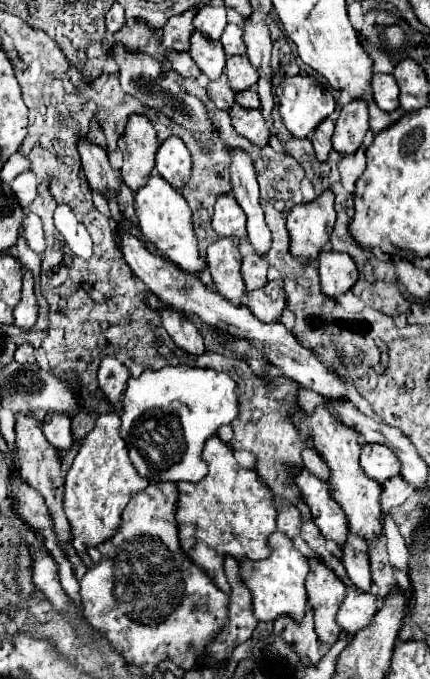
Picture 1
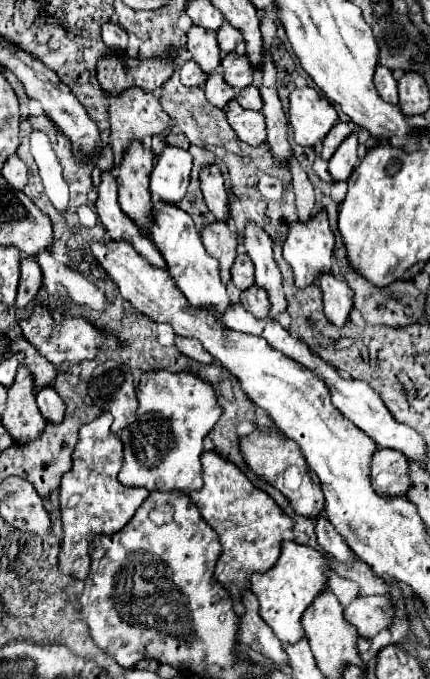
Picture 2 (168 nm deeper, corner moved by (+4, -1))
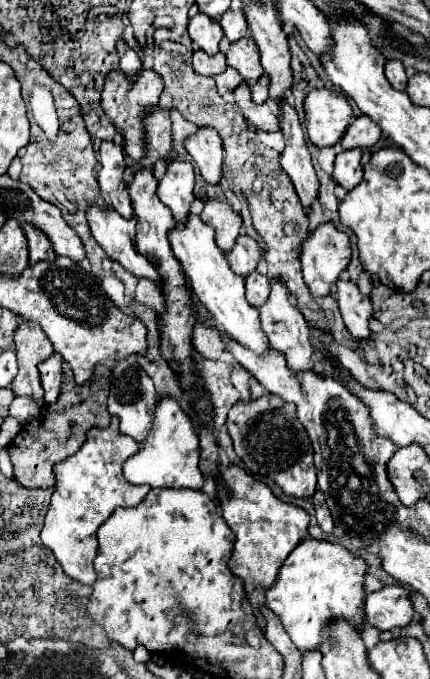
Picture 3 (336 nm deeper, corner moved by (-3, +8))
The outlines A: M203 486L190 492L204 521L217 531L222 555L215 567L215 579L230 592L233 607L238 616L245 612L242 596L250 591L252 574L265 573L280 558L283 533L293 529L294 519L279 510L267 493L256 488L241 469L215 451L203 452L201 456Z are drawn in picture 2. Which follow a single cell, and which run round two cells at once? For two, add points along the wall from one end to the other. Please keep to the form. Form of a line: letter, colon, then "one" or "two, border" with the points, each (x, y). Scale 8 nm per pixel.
A: one

